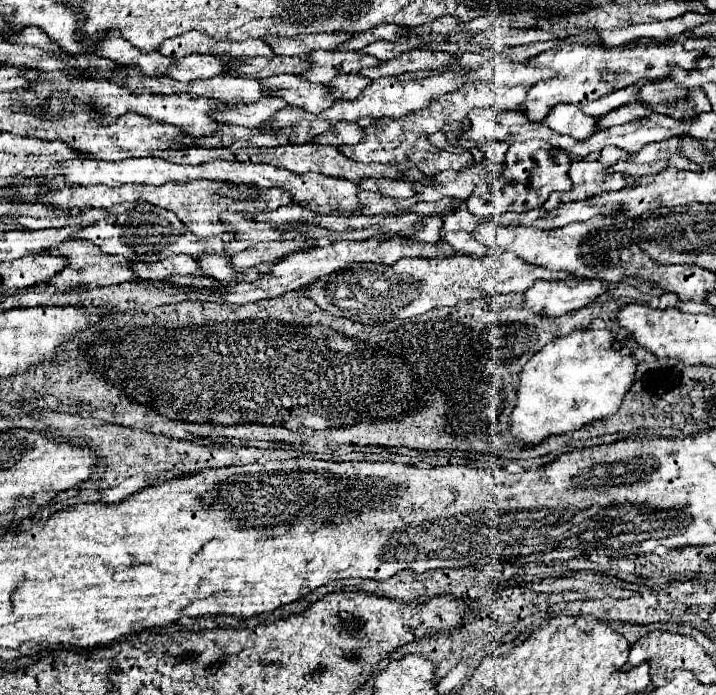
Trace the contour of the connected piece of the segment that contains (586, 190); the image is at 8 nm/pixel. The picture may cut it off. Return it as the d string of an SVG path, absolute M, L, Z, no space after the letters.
M576 159L572 161L572 167L570 167L570 179L574 183L574 189L570 191L570 199L584 201L602 191L620 189L624 175L616 175L616 173L610 175L604 171L604 165L596 161Z

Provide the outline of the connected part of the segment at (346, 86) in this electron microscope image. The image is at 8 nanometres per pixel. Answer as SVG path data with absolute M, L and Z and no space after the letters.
M346 73L334 79L330 85L332 89L340 89L344 93L344 99L356 99L372 81L360 73Z

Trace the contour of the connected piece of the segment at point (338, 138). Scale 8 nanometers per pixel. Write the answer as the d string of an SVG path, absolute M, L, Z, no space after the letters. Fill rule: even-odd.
M342 121L334 125L332 129L316 135L310 143L340 147L340 145L358 145L362 139L364 139L364 129L358 123Z

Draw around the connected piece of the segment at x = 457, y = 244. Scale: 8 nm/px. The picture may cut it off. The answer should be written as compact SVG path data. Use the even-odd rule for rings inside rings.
M458 231L458 233L446 233L444 235L444 241L450 243L458 253L464 253L464 255L476 255L476 257L482 257L488 253L488 247L478 243L470 233L466 231Z

